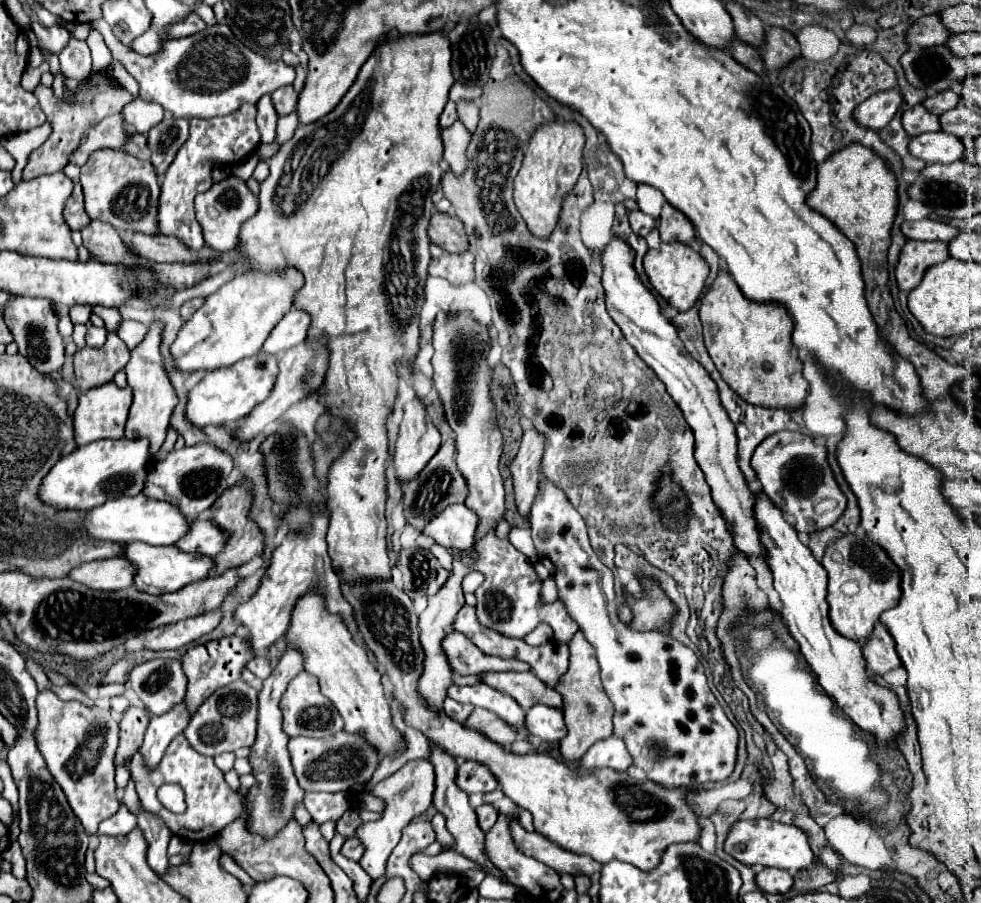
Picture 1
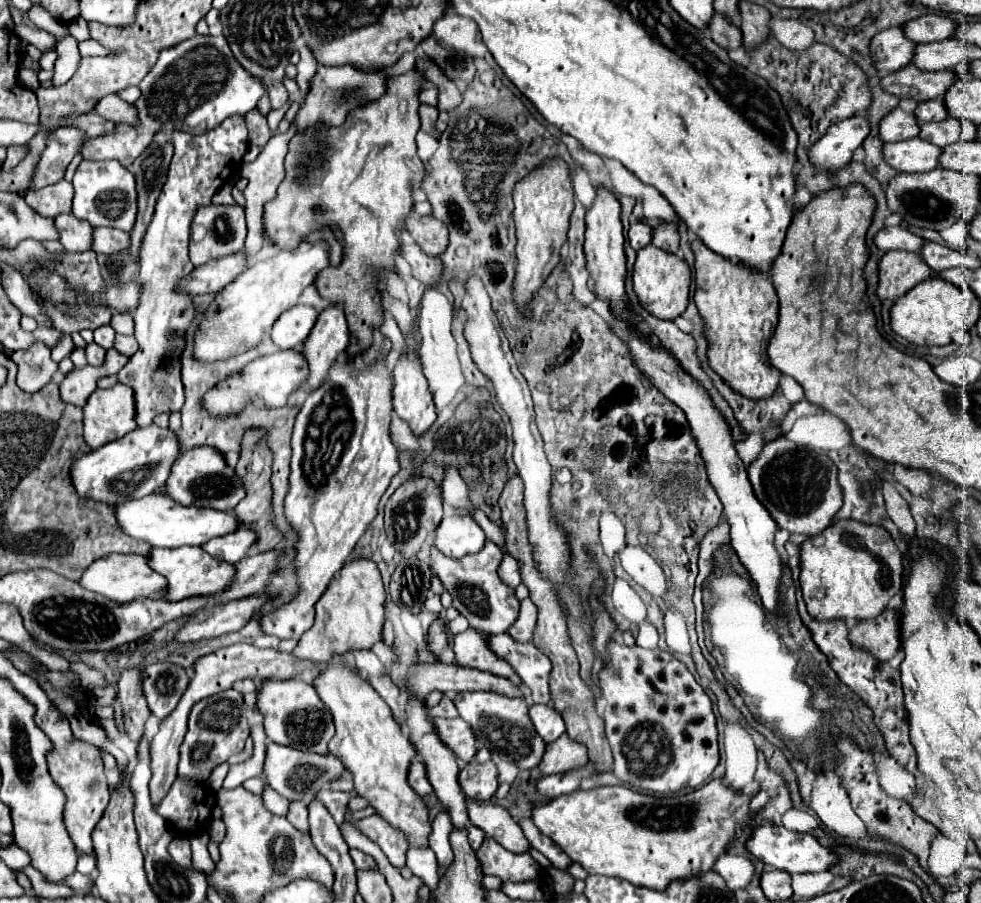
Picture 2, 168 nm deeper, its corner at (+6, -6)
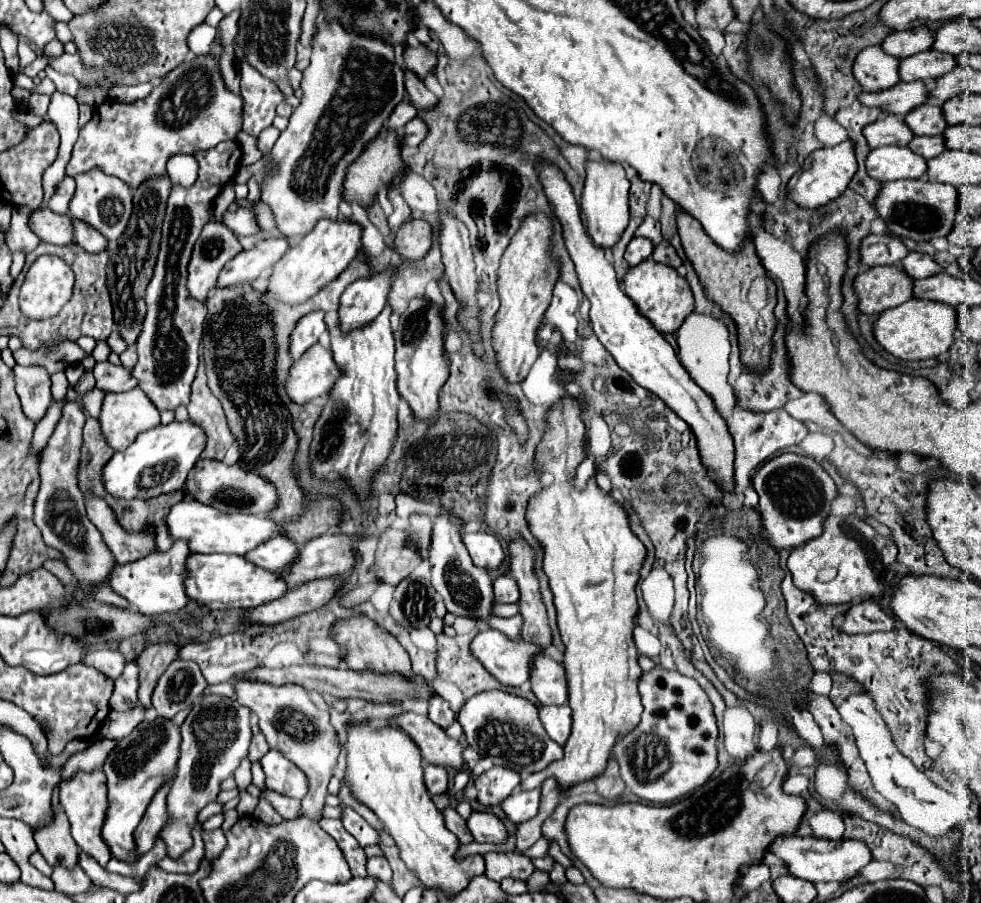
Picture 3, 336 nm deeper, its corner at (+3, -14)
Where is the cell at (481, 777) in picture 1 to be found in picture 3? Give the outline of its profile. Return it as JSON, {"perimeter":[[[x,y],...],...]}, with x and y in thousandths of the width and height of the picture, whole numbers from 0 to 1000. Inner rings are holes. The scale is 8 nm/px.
{"perimeter":[[[503,848],[484,862],[484,873],[488,877],[486,886],[494,893],[511,890],[527,870],[531,868],[531,859],[521,850]]]}

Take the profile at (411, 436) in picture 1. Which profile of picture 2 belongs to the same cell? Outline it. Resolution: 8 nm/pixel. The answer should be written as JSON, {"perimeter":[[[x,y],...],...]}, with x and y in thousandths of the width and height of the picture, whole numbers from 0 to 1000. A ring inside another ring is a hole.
{"perimeter":[[[408,396],[402,410],[400,445],[404,458],[416,467],[426,485],[444,467],[442,445],[436,434],[436,421],[430,414],[430,403],[420,396]]]}

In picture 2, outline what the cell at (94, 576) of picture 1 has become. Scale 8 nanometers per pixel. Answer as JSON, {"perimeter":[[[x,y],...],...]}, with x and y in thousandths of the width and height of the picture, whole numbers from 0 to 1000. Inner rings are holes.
{"perimeter":[[[116,614],[116,616],[108,616],[104,620],[98,620],[96,625],[92,625],[92,629],[88,629],[88,633],[82,640],[82,647],[84,647],[84,651],[88,651],[92,656],[104,658],[122,669],[133,667],[141,660],[161,660],[161,658],[165,660],[165,656],[169,651],[167,638],[159,636],[151,627],[149,616],[139,616],[139,614],[130,614],[130,616]]]}

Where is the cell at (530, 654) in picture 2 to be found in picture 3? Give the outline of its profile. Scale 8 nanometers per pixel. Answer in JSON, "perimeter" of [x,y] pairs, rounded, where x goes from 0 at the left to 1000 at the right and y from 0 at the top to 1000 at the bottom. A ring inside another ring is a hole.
{"perimeter":[[[556,724],[547,726],[543,733],[541,762],[543,762],[543,769],[549,773],[549,777],[556,782],[558,780],[572,782],[580,775],[576,740]]]}

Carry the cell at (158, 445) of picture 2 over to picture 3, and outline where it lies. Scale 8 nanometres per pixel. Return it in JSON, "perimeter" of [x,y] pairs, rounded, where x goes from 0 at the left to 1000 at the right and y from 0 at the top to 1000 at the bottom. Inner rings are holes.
{"perimeter":[[[195,465],[174,470],[162,470],[154,476],[148,476],[140,483],[140,487],[125,501],[117,501],[117,505],[111,509],[111,514],[105,518],[105,532],[107,543],[117,551],[144,551],[152,554],[156,549],[182,543],[189,538],[193,520],[203,509],[205,501],[209,498],[209,478],[207,474],[201,474]]]}

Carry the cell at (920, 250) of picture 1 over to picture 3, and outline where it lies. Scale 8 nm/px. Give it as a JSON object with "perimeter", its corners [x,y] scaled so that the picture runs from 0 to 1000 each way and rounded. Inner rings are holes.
{"perimeter":[[[892,295],[874,303],[872,323],[878,348],[896,348],[912,341],[931,328],[931,310],[923,306],[918,295]]]}

